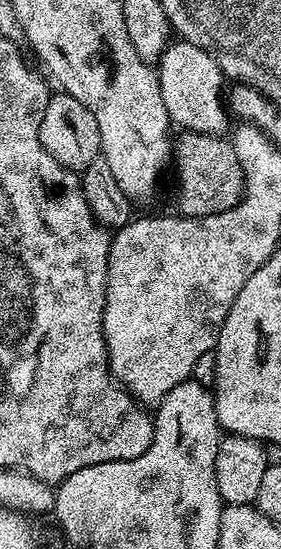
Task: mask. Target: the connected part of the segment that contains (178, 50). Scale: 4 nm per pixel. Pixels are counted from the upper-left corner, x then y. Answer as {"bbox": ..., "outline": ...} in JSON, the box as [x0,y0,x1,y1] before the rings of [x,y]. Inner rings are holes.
{"bbox":[158,40,229,136],"outline":[[[183,40],[173,41],[158,59],[158,75],[166,112],[177,127],[213,136],[223,135],[229,129],[226,90],[224,94],[226,79],[216,61],[202,52],[202,48]]]}

